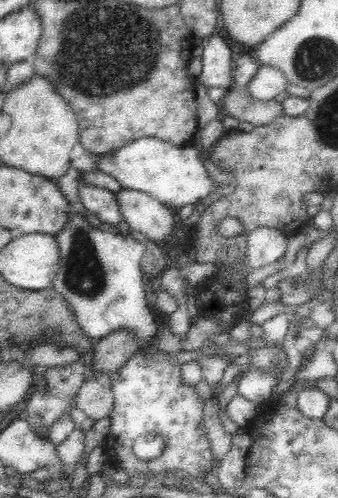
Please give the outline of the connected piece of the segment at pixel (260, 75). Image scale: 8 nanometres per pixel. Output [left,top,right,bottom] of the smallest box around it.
[244,64,287,102]

